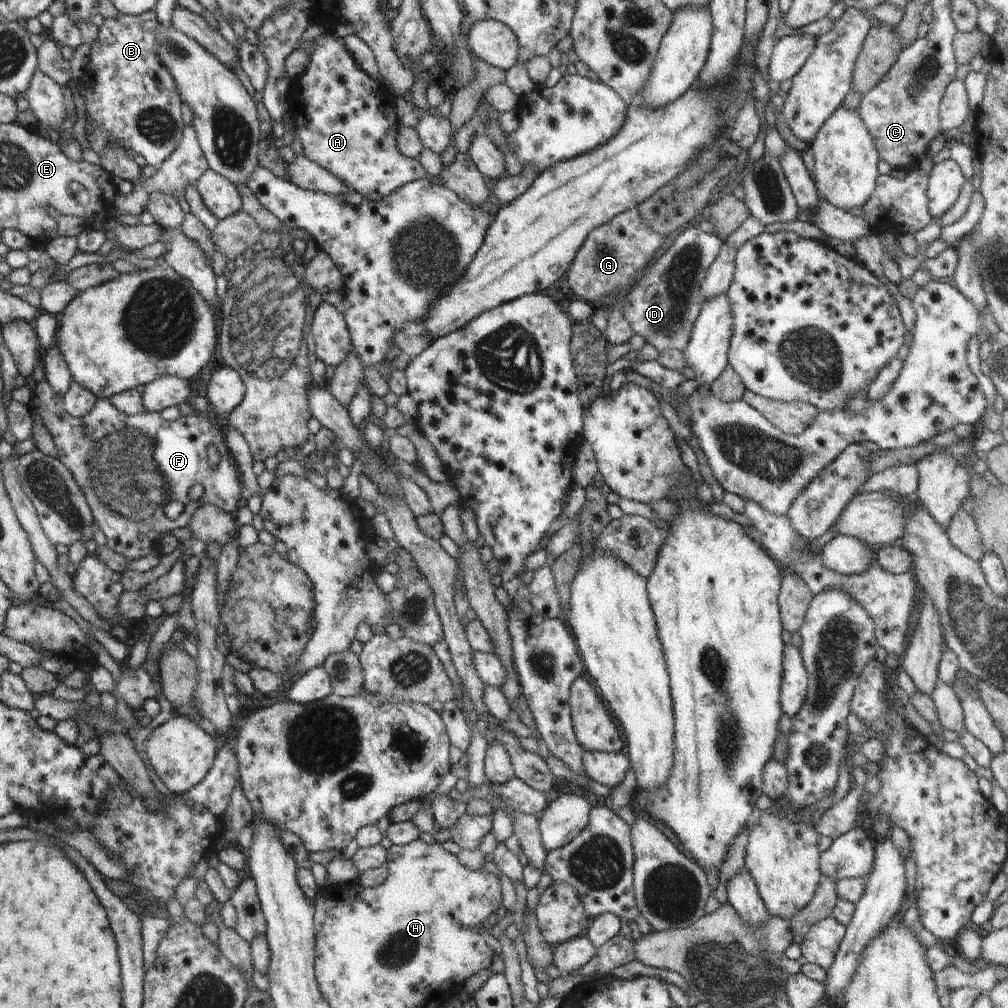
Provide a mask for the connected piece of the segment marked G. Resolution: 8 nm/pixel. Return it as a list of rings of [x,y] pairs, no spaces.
[[[637,208],[628,209],[589,233],[569,266],[566,272],[568,286],[574,294],[582,296],[586,301],[601,300],[605,303],[604,308],[609,318],[607,328],[602,334],[610,347],[628,342],[634,334],[629,322],[624,318],[624,313],[621,312],[621,304],[627,299],[629,290],[643,275],[643,270],[649,266],[649,261],[663,242],[663,236],[656,234],[644,224]]]

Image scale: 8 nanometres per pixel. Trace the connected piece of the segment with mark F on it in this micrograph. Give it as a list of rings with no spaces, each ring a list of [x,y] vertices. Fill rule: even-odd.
[[[46,382],[36,383],[27,406],[32,416],[40,416],[44,428],[52,436],[57,458],[72,472],[79,484],[98,528],[107,538],[107,545],[128,562],[142,558],[154,549],[160,552],[161,532],[186,527],[199,506],[210,503],[228,514],[235,514],[243,504],[240,496],[241,476],[235,460],[220,432],[201,414],[195,412],[173,421],[164,420],[159,412],[146,410],[135,415],[125,415],[116,410],[108,399],[98,398],[94,408],[86,416],[73,417],[65,409],[63,396],[56,394]],[[210,444],[214,444],[218,452],[224,454],[224,480],[218,480],[222,478],[222,474],[218,476],[217,466],[208,465],[207,452]],[[196,483],[202,484],[204,492],[199,499],[193,500],[190,499],[188,490]]]

